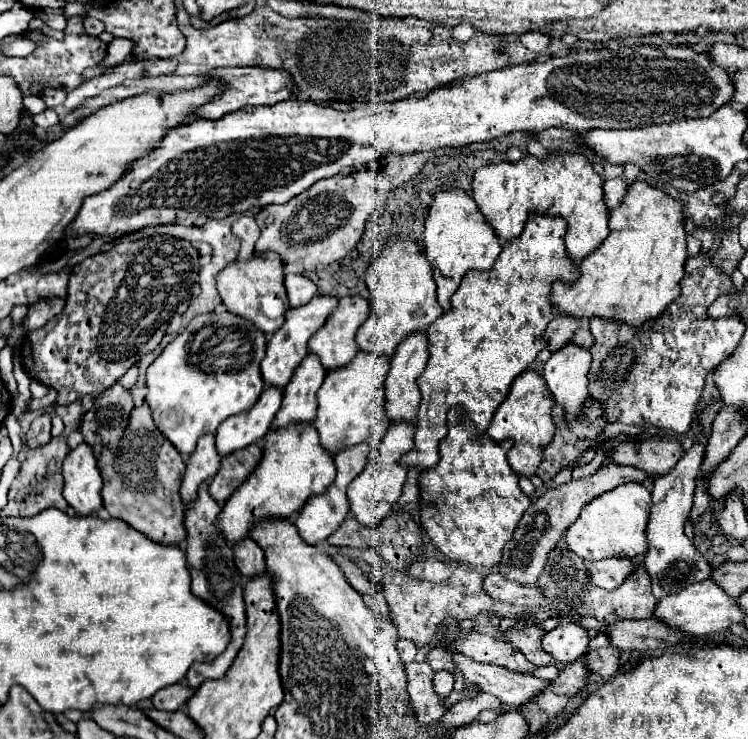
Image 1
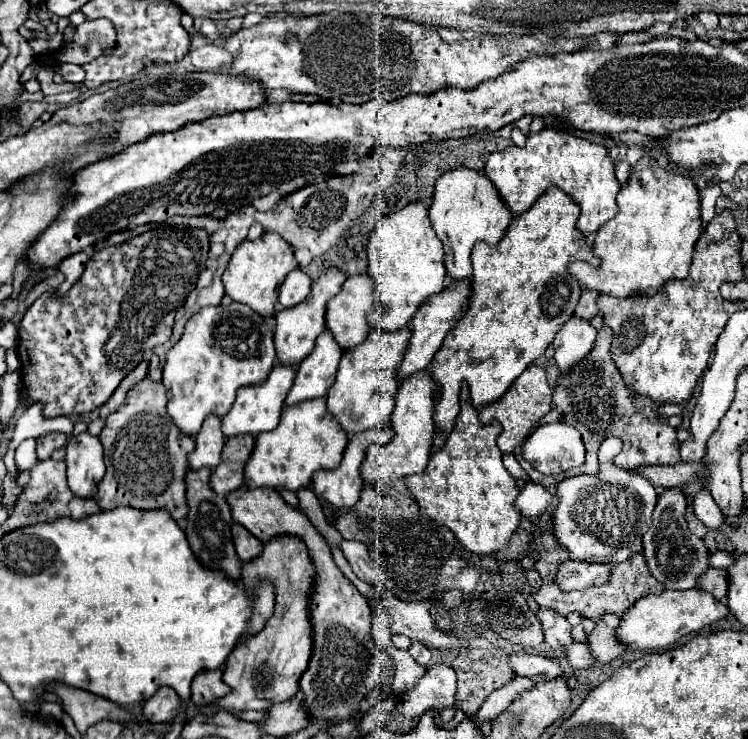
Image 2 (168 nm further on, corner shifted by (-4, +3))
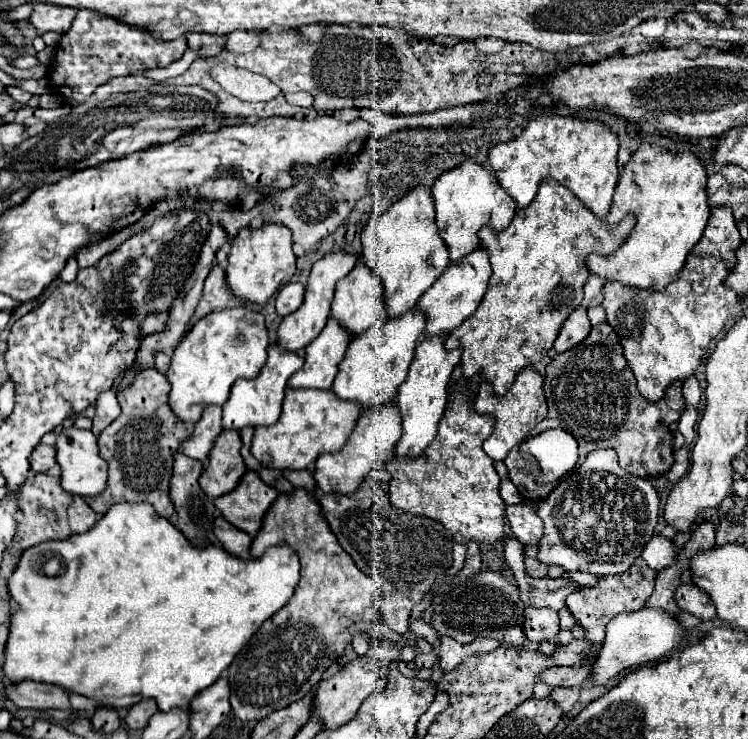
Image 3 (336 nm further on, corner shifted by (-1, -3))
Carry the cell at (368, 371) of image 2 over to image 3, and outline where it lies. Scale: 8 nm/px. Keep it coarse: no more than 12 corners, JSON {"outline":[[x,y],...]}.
{"outline":[[425,315],[353,337],[333,393],[385,405],[407,379]]}

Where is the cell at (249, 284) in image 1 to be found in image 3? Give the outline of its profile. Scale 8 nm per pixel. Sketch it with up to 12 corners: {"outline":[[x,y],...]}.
{"outline":[[269,223],[231,239],[231,291],[263,305],[295,273],[291,231]]}

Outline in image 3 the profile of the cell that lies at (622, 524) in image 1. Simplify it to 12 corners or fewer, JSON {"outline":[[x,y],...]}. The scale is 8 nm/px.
{"outline":[[593,451],[539,503],[541,563],[633,565],[659,495]]}

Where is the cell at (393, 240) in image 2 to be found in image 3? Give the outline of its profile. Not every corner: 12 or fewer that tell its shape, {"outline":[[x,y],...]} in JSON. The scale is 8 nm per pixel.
{"outline":[[417,185],[361,235],[403,315],[449,265],[431,189]]}

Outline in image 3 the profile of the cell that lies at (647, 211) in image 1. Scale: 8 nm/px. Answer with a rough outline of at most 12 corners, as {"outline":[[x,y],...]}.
{"outline":[[641,143],[619,175],[607,281],[661,291],[711,215],[697,153]]}

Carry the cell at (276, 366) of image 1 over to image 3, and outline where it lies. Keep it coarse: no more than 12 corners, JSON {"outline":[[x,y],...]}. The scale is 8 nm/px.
{"outline":[[333,251],[309,273],[303,305],[277,331],[285,349],[303,349],[329,319],[335,283],[357,255]]}

